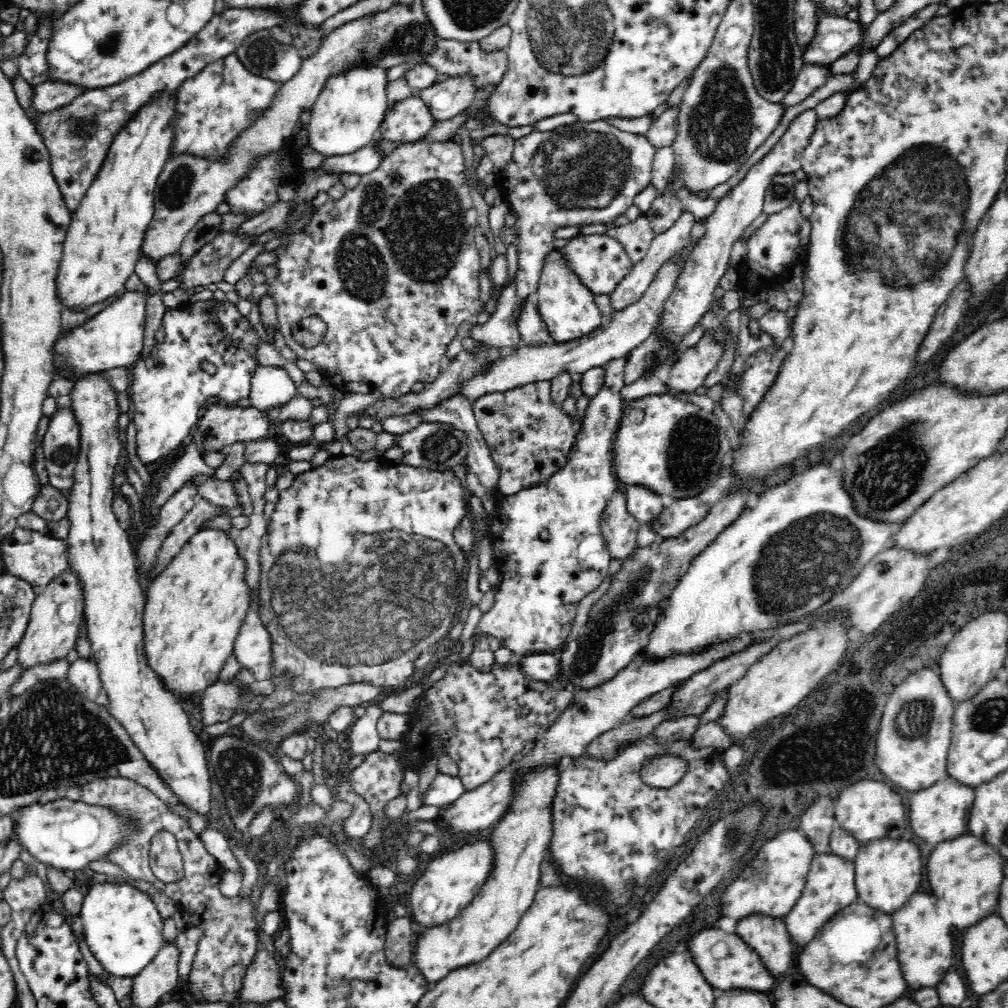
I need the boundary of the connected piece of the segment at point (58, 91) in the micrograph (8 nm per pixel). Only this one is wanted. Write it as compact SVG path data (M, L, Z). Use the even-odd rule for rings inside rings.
M47 80L36 86L32 85L30 109L44 114L72 102L76 96L80 96L82 93L82 90L78 90L76 86L67 86L66 83L54 83Z

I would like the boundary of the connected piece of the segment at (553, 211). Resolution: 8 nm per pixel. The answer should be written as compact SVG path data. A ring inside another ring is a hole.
M606 120L584 122L558 127L551 131L533 130L526 136L514 140L512 159L500 172L495 173L495 186L510 209L516 211L518 236L518 269L514 276L516 289L516 308L512 312L512 321L517 324L526 299L529 299L538 288L538 278L546 252L550 252L554 242L554 232L558 228L570 225L614 223L620 214L624 214L633 205L634 196L650 184L652 162L657 148L646 140L646 135L622 131Z

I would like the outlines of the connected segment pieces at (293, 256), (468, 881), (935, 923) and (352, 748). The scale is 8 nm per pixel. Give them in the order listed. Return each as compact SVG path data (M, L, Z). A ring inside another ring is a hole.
M454 140L402 143L390 156L381 160L378 168L360 175L358 185L352 189L346 189L342 198L338 200L329 198L322 206L317 207L309 223L302 230L282 236L283 243L274 250L277 259L274 265L279 269L279 274L275 281L269 284L267 292L271 292L275 296L278 320L287 346L300 358L302 365L321 370L330 386L348 393L364 395L380 393L382 398L391 398L409 394L415 383L435 382L438 375L441 374L442 368L445 367L447 348L454 340L458 326L464 320L476 317L476 312L480 310L479 276L482 269L480 253L474 243L476 212L464 175L466 168L464 160L463 145L459 145ZM307 316L319 316L327 326L322 341L311 348L305 348L296 343L295 333L292 332L292 326Z
M478 840L455 852L438 857L428 864L426 871L416 881L410 891L410 903L417 928L430 928L431 925L444 924L452 920L478 895L485 882L494 872L494 862L498 853L494 849L494 840Z
M914 894L910 902L904 904L904 908L892 914L892 922L898 940L898 960L902 964L906 982L916 990L936 986L942 980L942 976L950 970L954 960L954 938L950 934L950 928L942 922L938 914L936 896Z
M375 698L366 704L366 713L363 717L356 718L349 732L349 752L351 756L358 756L366 752L372 752L378 748L381 736L377 731L377 722L382 716L383 700Z

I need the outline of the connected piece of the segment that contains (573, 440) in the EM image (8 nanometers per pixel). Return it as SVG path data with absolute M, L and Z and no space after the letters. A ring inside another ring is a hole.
M542 380L486 394L473 403L478 429L500 471L500 496L534 488L569 463L569 456L577 446L577 436L585 427L586 418L570 418L552 392L551 380Z

